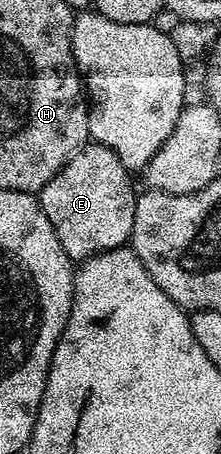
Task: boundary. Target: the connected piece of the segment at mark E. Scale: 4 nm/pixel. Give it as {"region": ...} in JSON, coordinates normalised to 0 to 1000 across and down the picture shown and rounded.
{"region":[[[389,317],[181,419],[176,443],[195,467],[213,467],[213,485],[231,485],[231,502],[249,502],[249,520],[267,520],[267,537],[285,537],[285,555],[303,555],[317,573],[380,573],[425,555],[561,544],[597,526],[624,421],[602,419],[602,401],[584,392],[597,392],[593,377],[520,335],[502,335],[502,326]]]}

